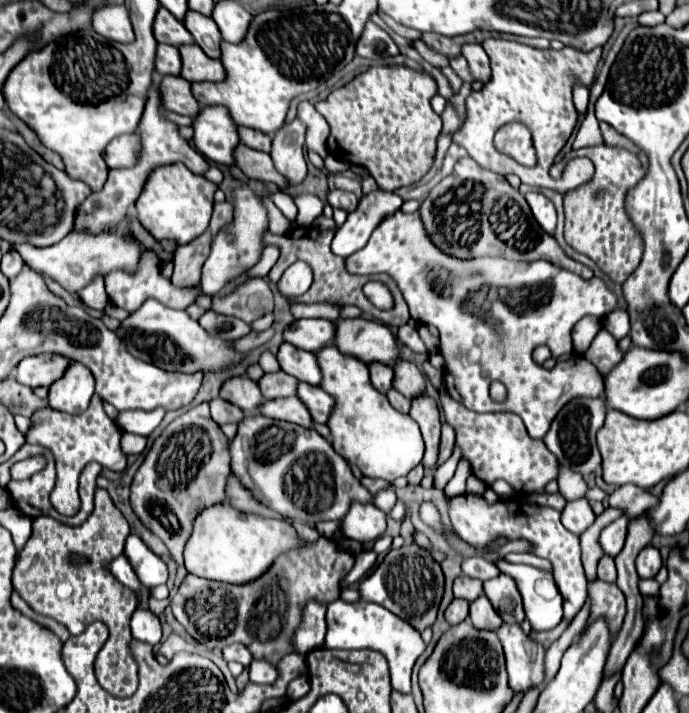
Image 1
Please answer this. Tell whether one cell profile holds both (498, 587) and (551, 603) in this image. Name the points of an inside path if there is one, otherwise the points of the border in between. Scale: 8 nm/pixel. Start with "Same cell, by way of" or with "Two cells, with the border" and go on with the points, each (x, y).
Two cells, with the border (500, 573), (510, 576), (515, 581), (522, 596), (526, 619)

